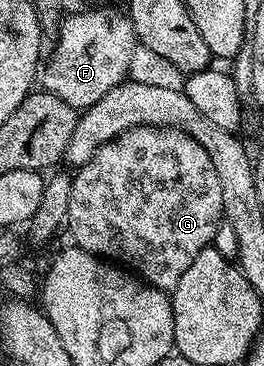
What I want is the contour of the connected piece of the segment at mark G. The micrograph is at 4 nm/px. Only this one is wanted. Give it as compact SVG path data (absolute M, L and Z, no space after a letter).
M136 126L123 132L115 140L103 144L103 148L99 148L87 164L76 167L69 201L67 230L73 233L72 241L80 250L85 250L88 254L96 254L106 260L112 260L114 263L136 272L150 286L158 286L161 290L172 292L179 284L179 276L183 276L183 272L187 272L187 268L191 268L191 260L195 260L195 256L199 256L199 252L203 252L205 247L212 243L214 236L217 235L217 229L222 224L224 213L221 177L217 174L215 164L211 164L211 156L207 156L203 144L199 144L190 134L185 134L182 130L163 126Z

